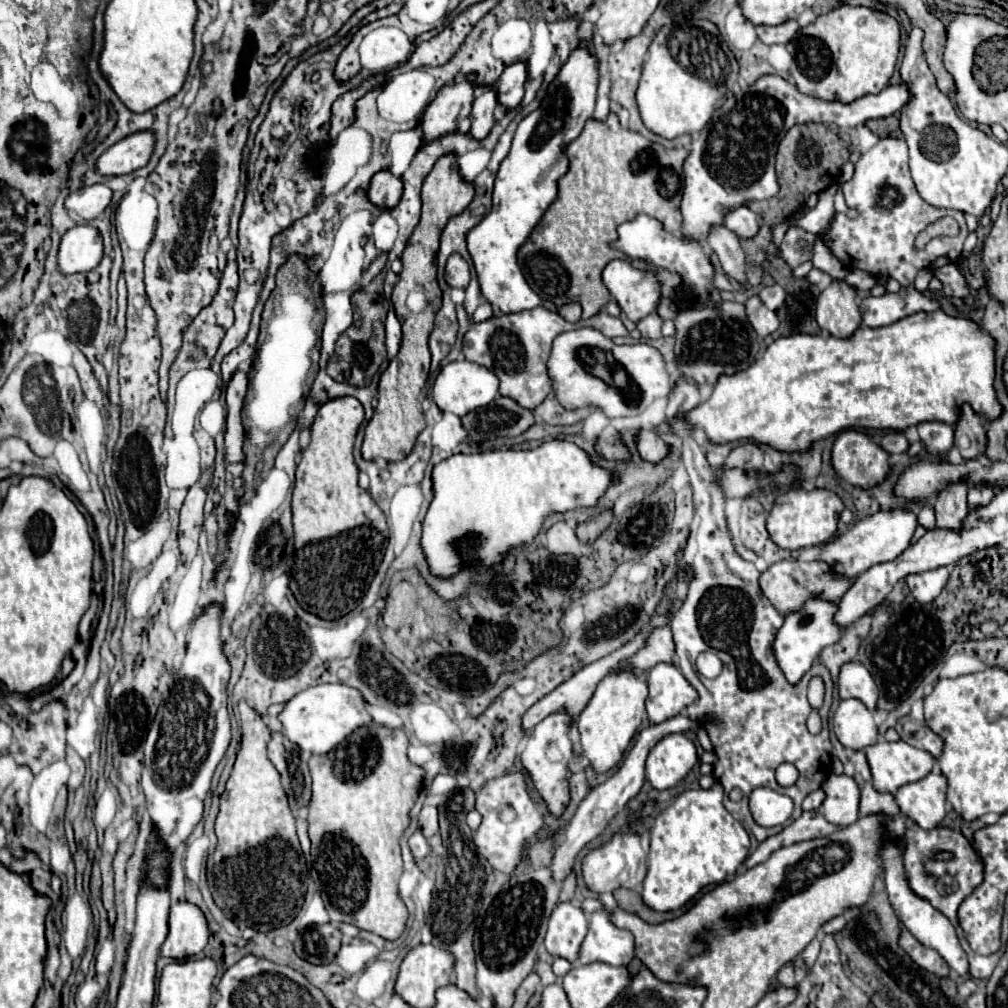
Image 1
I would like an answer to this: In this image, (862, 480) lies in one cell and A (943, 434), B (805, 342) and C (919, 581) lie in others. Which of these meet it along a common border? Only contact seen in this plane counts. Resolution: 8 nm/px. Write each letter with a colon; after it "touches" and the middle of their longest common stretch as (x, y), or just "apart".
A: apart
B: touches (846, 429)
C: apart

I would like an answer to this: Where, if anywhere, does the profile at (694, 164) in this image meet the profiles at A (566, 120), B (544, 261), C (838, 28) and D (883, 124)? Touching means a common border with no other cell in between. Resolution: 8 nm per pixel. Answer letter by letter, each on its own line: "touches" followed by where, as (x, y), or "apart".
A: apart
B: touches (682, 195)
C: touches (837, 100)
D: touches (881, 117)

